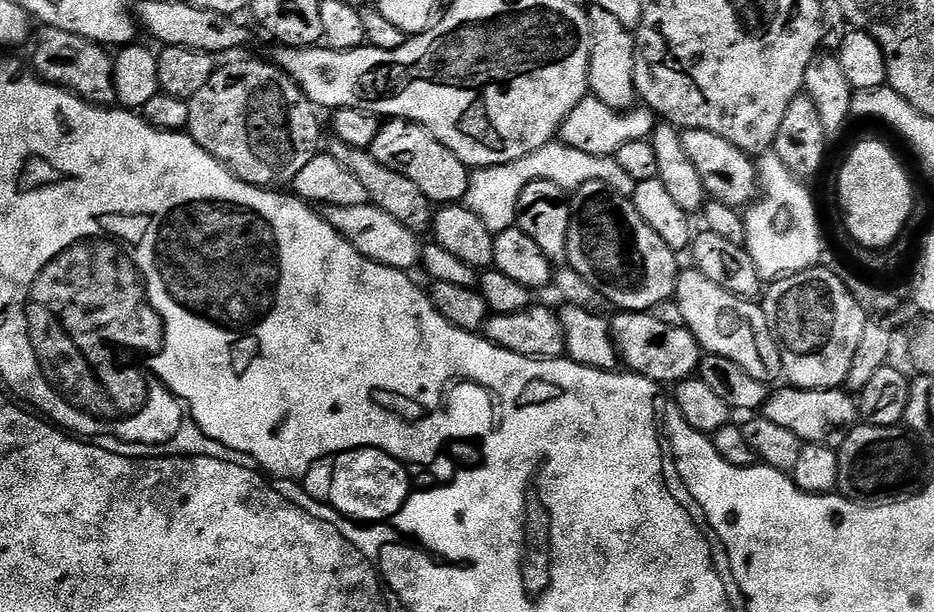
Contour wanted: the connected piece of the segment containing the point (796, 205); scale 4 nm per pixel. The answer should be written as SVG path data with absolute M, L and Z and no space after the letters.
M769 150L756 160L758 198L747 205L743 213L746 238L744 247L761 277L771 282L791 272L815 268L821 263L824 240L820 237L820 220L816 217L816 204L808 193L809 185L800 180L782 163L775 150Z

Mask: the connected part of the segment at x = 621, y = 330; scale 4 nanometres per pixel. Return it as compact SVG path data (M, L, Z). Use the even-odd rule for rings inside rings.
M620 310L615 315L610 320L612 337L623 367L629 373L645 376L661 386L672 386L689 379L699 369L702 349L689 328L666 326L666 322L658 322L651 312Z

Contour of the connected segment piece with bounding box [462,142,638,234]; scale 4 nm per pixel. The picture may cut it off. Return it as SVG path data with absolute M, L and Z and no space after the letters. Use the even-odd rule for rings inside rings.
M553 142L542 146L542 150L534 150L534 154L526 154L526 158L475 169L469 175L468 189L462 203L474 214L478 214L478 218L482 218L482 222L486 222L488 229L495 234L515 225L518 194L522 194L522 190L526 190L526 186L530 186L530 182L535 180L554 182L554 186L565 190L575 190L586 182L602 182L629 198L634 194L638 183L630 178L630 174L626 174L626 170L622 170L622 166L618 166L615 156L585 154L582 150L574 150L574 146Z

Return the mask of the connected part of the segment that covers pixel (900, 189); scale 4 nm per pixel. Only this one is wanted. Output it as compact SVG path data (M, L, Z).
M864 140L844 160L840 177L836 180L836 192L840 195L840 212L844 215L844 228L857 240L864 250L888 248L905 235L908 220L912 217L912 184L908 172L900 165L900 160L880 140Z

